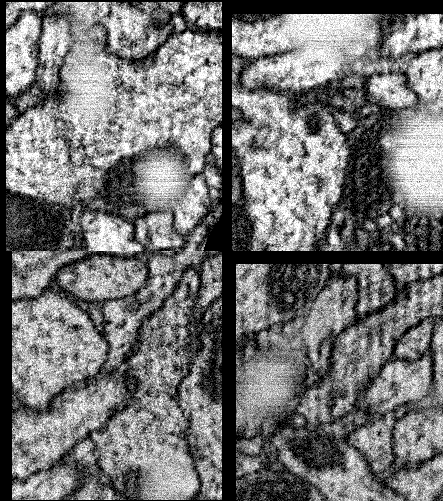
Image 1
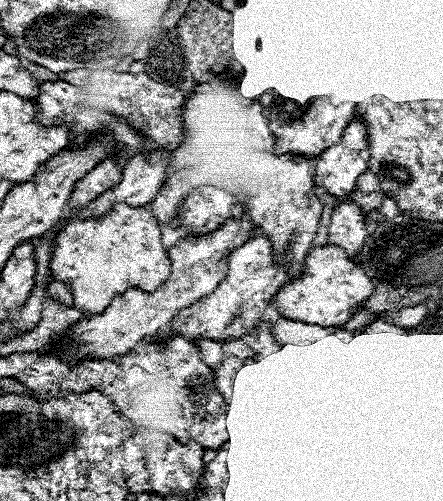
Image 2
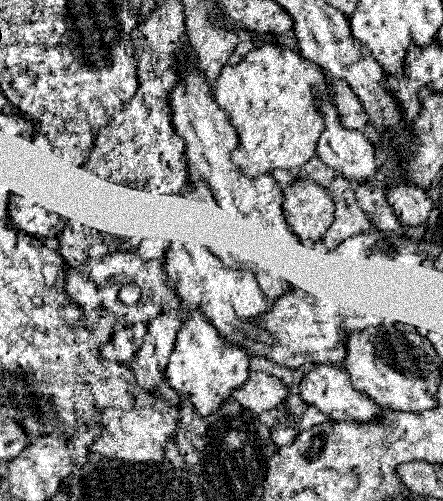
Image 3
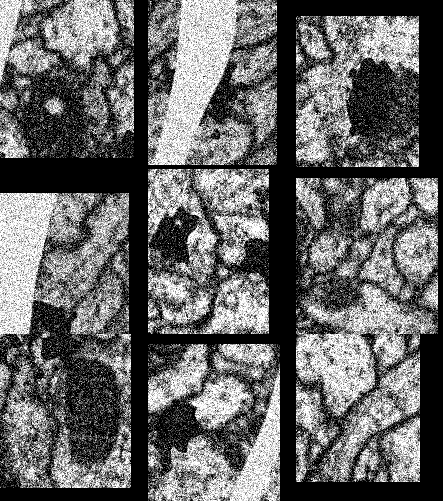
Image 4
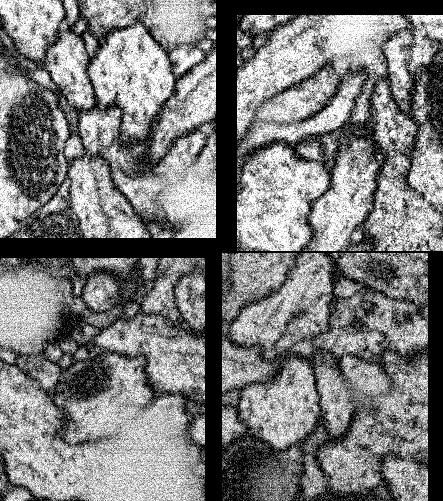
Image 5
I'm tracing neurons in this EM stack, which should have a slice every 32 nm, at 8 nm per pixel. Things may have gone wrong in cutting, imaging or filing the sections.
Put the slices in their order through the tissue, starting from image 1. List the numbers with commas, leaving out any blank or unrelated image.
1, 4, 3, 2, 5

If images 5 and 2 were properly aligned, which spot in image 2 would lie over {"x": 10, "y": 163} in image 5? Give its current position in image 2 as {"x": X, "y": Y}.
{"x": 95, "y": 12}

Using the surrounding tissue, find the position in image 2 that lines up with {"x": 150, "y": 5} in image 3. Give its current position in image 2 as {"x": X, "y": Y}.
{"x": 14, "y": 384}

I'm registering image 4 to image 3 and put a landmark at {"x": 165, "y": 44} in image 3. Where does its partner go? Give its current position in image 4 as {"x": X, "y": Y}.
{"x": 23, "y": 432}

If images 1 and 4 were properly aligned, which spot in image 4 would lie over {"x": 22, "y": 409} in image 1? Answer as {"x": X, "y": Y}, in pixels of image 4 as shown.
{"x": 56, "y": 246}

